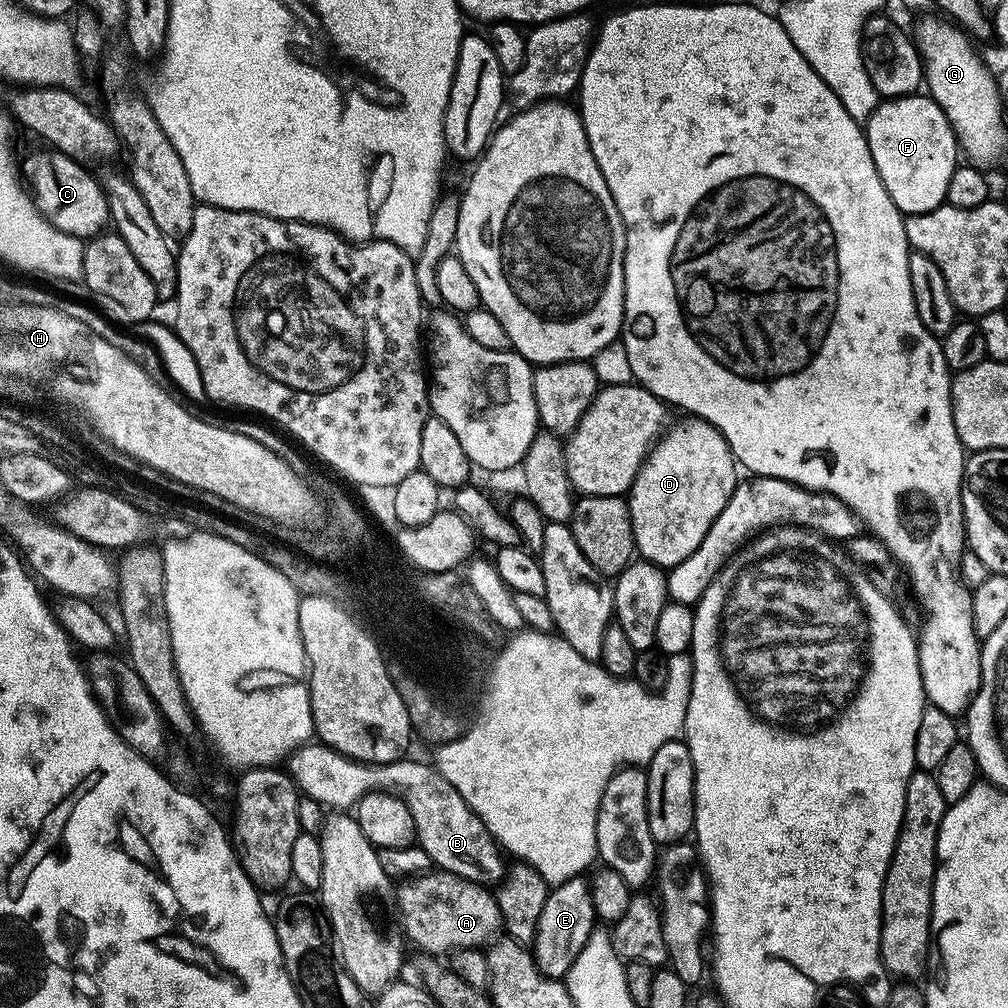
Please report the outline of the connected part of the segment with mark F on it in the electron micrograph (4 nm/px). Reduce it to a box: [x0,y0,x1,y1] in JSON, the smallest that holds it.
[866,94,958,212]

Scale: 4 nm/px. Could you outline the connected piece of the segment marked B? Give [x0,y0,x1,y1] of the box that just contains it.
[286,742,505,886]

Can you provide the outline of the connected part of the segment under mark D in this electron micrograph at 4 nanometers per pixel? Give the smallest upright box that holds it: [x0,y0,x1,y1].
[626,418,738,568]

